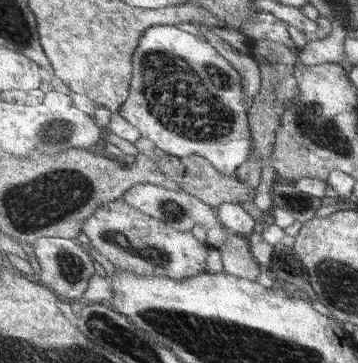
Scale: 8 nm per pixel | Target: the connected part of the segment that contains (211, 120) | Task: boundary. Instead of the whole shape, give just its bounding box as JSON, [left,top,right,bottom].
[120,25,253,176]

